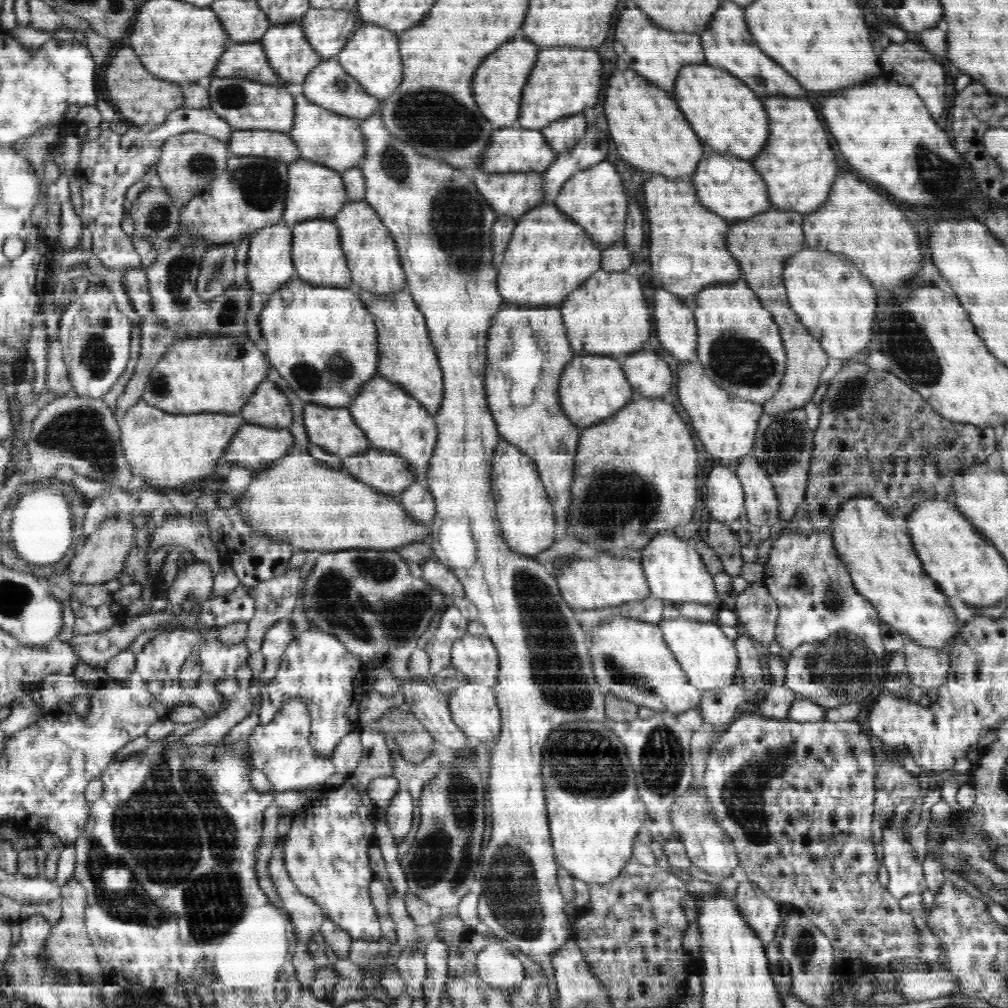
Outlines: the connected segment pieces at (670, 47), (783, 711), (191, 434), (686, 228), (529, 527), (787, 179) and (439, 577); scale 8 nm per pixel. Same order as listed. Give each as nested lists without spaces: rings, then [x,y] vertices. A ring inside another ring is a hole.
[[[624,10],[618,16],[614,32],[614,48],[622,67],[640,73],[660,90],[672,93],[679,72],[689,65],[705,64],[700,35],[692,32],[670,32],[660,29],[642,10]]]
[[[770,684],[758,699],[757,714],[764,718],[788,719],[790,706],[798,696],[785,685]]]
[[[140,399],[125,412],[125,416],[119,421],[120,440],[124,456],[131,466],[131,474],[141,476],[148,487],[169,490],[169,486],[178,486],[198,478],[211,476],[224,450],[231,443],[231,439],[245,423],[241,413],[167,413]]]
[[[654,174],[644,184],[640,191],[644,192],[644,206],[650,223],[650,265],[656,276],[662,280],[662,289],[680,296],[690,302],[694,296],[700,294],[709,286],[724,286],[736,283],[743,276],[740,264],[735,260],[728,248],[728,232],[732,222],[710,211],[700,203],[696,196],[695,185],[688,179],[668,179],[665,176]]]
[[[502,438],[496,446],[491,477],[500,528],[512,552],[534,558],[535,555],[550,548],[554,544],[556,532],[555,516],[532,458]]]
[[[768,96],[768,120],[772,126],[772,148],[764,156],[751,159],[752,165],[772,188],[772,208],[794,211],[803,215],[816,212],[828,200],[830,188],[838,176],[838,164],[818,110],[806,100],[788,100]]]
[[[430,558],[421,564],[422,578],[438,589],[441,593],[450,594],[453,598],[462,598],[465,596],[462,583],[452,572],[452,569],[444,566],[436,558]]]

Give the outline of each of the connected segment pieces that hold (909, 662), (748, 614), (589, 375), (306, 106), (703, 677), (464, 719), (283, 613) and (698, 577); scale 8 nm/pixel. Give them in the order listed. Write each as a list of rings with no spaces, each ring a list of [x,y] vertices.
[[[902,633],[903,651],[906,657],[906,670],[912,686],[939,688],[944,685],[950,672],[950,652],[943,648],[917,646],[907,633]]]
[[[762,580],[750,583],[744,592],[737,595],[734,611],[740,625],[763,646],[768,647],[775,640],[779,606]]]
[[[580,354],[564,368],[560,376],[558,396],[564,415],[581,430],[615,415],[620,408],[630,403],[635,392],[623,372],[621,359],[610,356]]]
[[[303,82],[290,84],[286,89],[295,99],[295,120],[289,134],[299,148],[300,158],[332,167],[341,174],[352,167],[358,167],[367,152],[364,132],[360,131],[361,119],[340,115],[312,103],[303,95]]]
[[[678,617],[672,620],[662,619],[659,625],[664,630],[664,638],[668,636],[672,653],[684,669],[688,681],[696,689],[701,692],[710,691],[728,686],[739,679],[739,660],[734,641],[724,635],[717,622],[696,622]]]
[[[478,682],[462,684],[448,697],[452,721],[476,743],[493,743],[500,735],[502,721],[495,691]]]
[[[294,568],[248,591],[256,606],[244,640],[249,654],[260,651],[266,631],[279,620],[290,616],[296,608],[300,584],[301,568]]]
[[[670,534],[654,536],[646,546],[636,553],[644,567],[644,575],[650,585],[650,594],[664,602],[690,602],[712,604],[718,598],[713,574],[708,571],[700,553],[688,544]]]

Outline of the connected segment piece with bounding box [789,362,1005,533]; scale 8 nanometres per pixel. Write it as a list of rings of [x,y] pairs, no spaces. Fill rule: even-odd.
[[[847,362],[828,382],[820,407],[820,422],[813,436],[813,452],[806,482],[804,501],[789,523],[799,532],[828,528],[847,501],[867,496],[888,514],[906,517],[919,503],[928,500],[949,500],[955,477],[964,468],[984,464],[996,452],[1005,426],[980,427],[952,422],[938,414],[916,389],[900,378],[868,368],[866,364]]]

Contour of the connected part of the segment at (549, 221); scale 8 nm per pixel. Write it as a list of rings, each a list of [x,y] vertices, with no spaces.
[[[538,204],[517,219],[517,224],[504,261],[498,268],[499,292],[504,304],[523,307],[556,307],[573,291],[583,286],[596,271],[602,269],[603,249],[592,240],[583,226],[560,211],[556,204]]]

